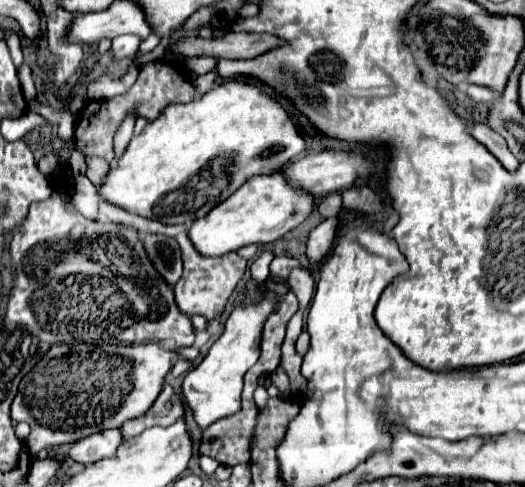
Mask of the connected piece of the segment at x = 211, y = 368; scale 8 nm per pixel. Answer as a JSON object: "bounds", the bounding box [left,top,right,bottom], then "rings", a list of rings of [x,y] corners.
{"bounds":[181,302,273,428],"rings":[[[263,302],[263,306],[235,308],[225,322],[223,334],[211,346],[209,354],[203,358],[203,362],[195,370],[191,370],[183,378],[183,384],[181,384],[183,402],[193,412],[193,418],[199,428],[207,428],[215,420],[239,412],[243,374],[259,358],[259,334],[263,330],[263,322],[267,320],[271,310],[273,310],[273,306],[269,302]]]}

